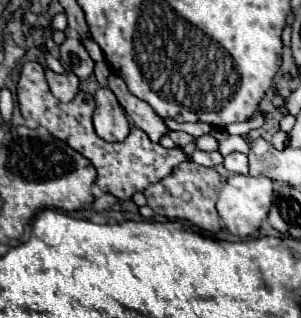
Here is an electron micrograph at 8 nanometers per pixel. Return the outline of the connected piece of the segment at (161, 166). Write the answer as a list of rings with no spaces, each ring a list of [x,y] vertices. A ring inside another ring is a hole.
[[[37,61],[23,63],[19,85],[17,85],[17,101],[19,101],[21,115],[25,119],[27,117],[35,119],[53,137],[69,143],[69,147],[73,147],[83,157],[87,157],[93,163],[93,167],[97,169],[95,185],[101,191],[115,195],[117,199],[131,199],[133,193],[143,191],[145,187],[149,187],[153,183],[159,183],[173,171],[173,167],[177,167],[179,163],[189,159],[189,155],[181,147],[165,149],[159,143],[153,143],[149,139],[149,135],[145,135],[145,131],[141,131],[139,127],[131,127],[131,131],[123,143],[109,143],[109,141],[101,139],[93,127],[93,113],[95,113],[93,95],[79,91],[71,103],[57,101],[47,85],[47,79],[43,77],[43,67]]]

